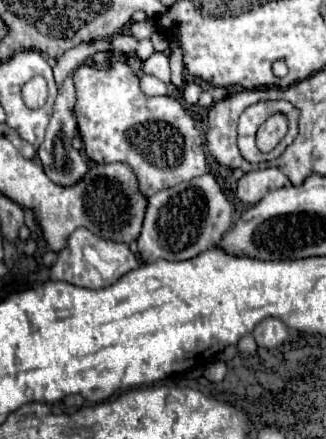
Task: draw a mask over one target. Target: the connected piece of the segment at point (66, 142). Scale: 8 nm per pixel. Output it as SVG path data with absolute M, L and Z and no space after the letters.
M67 78L63 82L63 86L59 88L59 94L57 94L57 100L53 106L53 114L51 114L51 122L47 126L45 140L37 150L39 160L41 160L47 176L57 184L63 184L63 186L75 184L81 180L81 176L89 168L89 162L73 148L73 138L77 134L79 134L79 130L77 130L77 114L75 114L75 86L73 86L73 80Z

